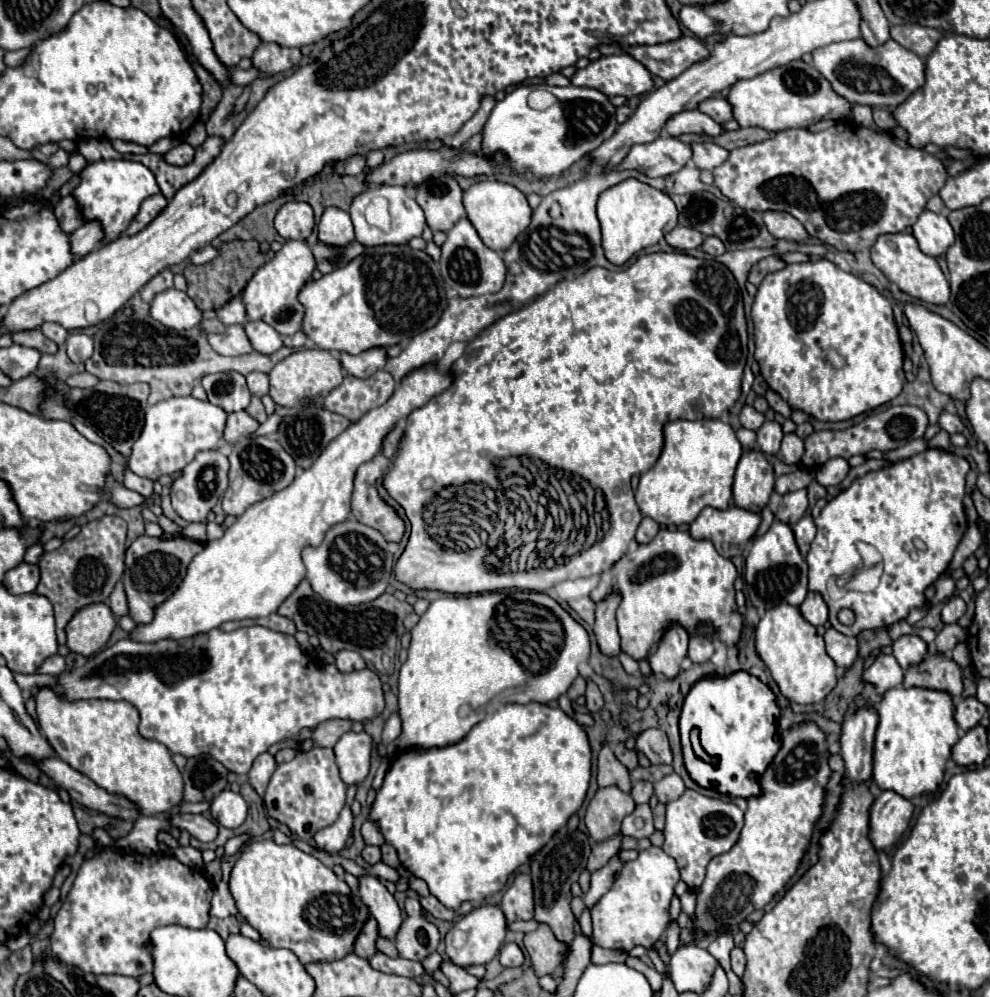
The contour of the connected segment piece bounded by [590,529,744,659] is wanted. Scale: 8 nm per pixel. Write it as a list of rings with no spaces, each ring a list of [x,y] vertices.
[[[662,529],[652,543],[640,545],[634,553],[626,553],[602,573],[600,585],[590,597],[600,601],[608,593],[620,591],[622,601],[616,617],[622,651],[634,659],[642,659],[656,651],[664,629],[672,621],[678,621],[688,633],[694,633],[696,623],[708,621],[714,625],[710,639],[722,637],[726,645],[738,643],[744,621],[742,615],[736,613],[734,579],[736,567],[730,559],[718,555],[710,541],[696,541],[688,533]]]

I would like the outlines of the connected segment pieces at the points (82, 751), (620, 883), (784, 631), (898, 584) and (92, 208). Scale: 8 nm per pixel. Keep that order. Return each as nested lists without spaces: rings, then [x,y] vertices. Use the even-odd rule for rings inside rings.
[[[42,689],[36,695],[36,711],[42,735],[62,761],[108,793],[134,803],[142,815],[156,817],[168,813],[182,801],[182,775],[170,751],[162,743],[148,741],[138,733],[138,711],[128,701],[90,699],[68,703],[50,689]]]
[[[650,847],[640,851],[634,861],[628,861],[614,881],[612,889],[600,897],[592,907],[592,941],[604,949],[630,951],[636,945],[650,947],[658,941],[668,925],[670,899],[674,887],[680,881],[678,865],[660,847]]]
[[[780,603],[766,611],[756,627],[756,651],[770,667],[772,679],[790,703],[820,703],[836,687],[836,665],[826,653],[824,639],[818,635],[816,627],[800,615],[798,607]]]
[[[926,449],[914,457],[858,477],[846,491],[826,503],[822,513],[814,519],[818,533],[810,545],[806,563],[808,557],[816,557],[816,563],[808,563],[808,587],[824,597],[830,611],[828,621],[834,629],[844,635],[858,635],[866,629],[890,627],[892,623],[906,619],[912,609],[926,609],[926,587],[932,585],[948,567],[954,549],[966,533],[962,497],[966,495],[968,469],[970,465],[964,457],[950,455],[942,449]],[[914,537],[926,543],[926,551],[918,551],[914,547]],[[858,541],[874,545],[882,553],[882,581],[870,593],[848,591],[842,599],[832,601],[826,595],[828,577],[834,575],[838,585],[844,585],[862,571],[862,559],[856,551]],[[842,607],[856,613],[854,625],[846,627],[838,621],[836,615]]]
[[[118,159],[118,161],[90,163],[82,171],[80,179],[82,181],[72,191],[72,195],[78,199],[78,205],[80,205],[86,221],[90,221],[90,219],[100,219],[102,221],[102,227],[106,231],[104,243],[122,235],[122,231],[128,227],[128,223],[136,217],[136,213],[140,209],[140,203],[146,197],[160,193],[152,171],[146,165],[142,165],[140,161]]]

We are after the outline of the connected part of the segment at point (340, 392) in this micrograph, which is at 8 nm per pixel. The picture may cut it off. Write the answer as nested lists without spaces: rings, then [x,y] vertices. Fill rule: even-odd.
[[[378,371],[368,379],[348,375],[324,397],[324,407],[332,413],[344,415],[350,423],[356,423],[368,411],[384,405],[392,397],[394,389],[396,381],[388,371]]]

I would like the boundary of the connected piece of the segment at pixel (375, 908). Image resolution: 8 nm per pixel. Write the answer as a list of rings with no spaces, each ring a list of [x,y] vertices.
[[[374,875],[358,877],[358,893],[360,893],[362,901],[368,905],[372,917],[378,921],[380,937],[394,941],[396,931],[402,923],[402,911],[396,903],[394,895]]]

